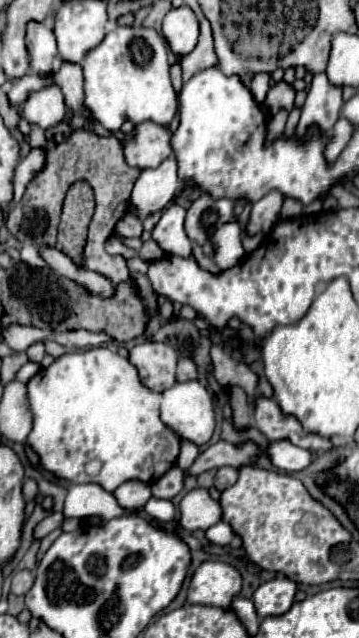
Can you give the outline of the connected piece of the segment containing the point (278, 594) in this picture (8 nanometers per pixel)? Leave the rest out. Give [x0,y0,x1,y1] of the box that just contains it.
[252,577,296,619]

